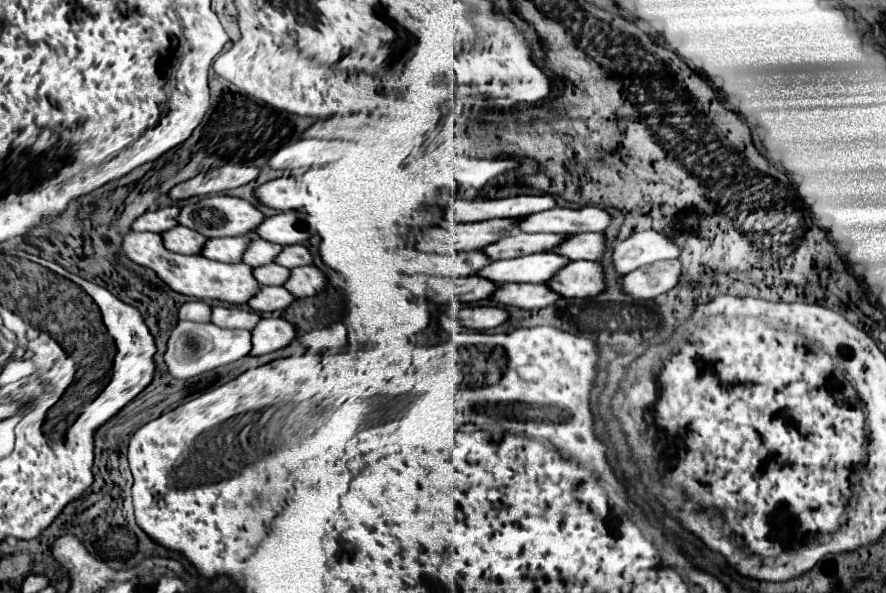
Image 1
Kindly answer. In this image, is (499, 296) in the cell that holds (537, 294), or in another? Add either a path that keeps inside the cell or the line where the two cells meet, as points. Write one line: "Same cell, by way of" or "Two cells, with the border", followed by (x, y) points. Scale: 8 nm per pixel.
Same cell, by way of (518, 294)

